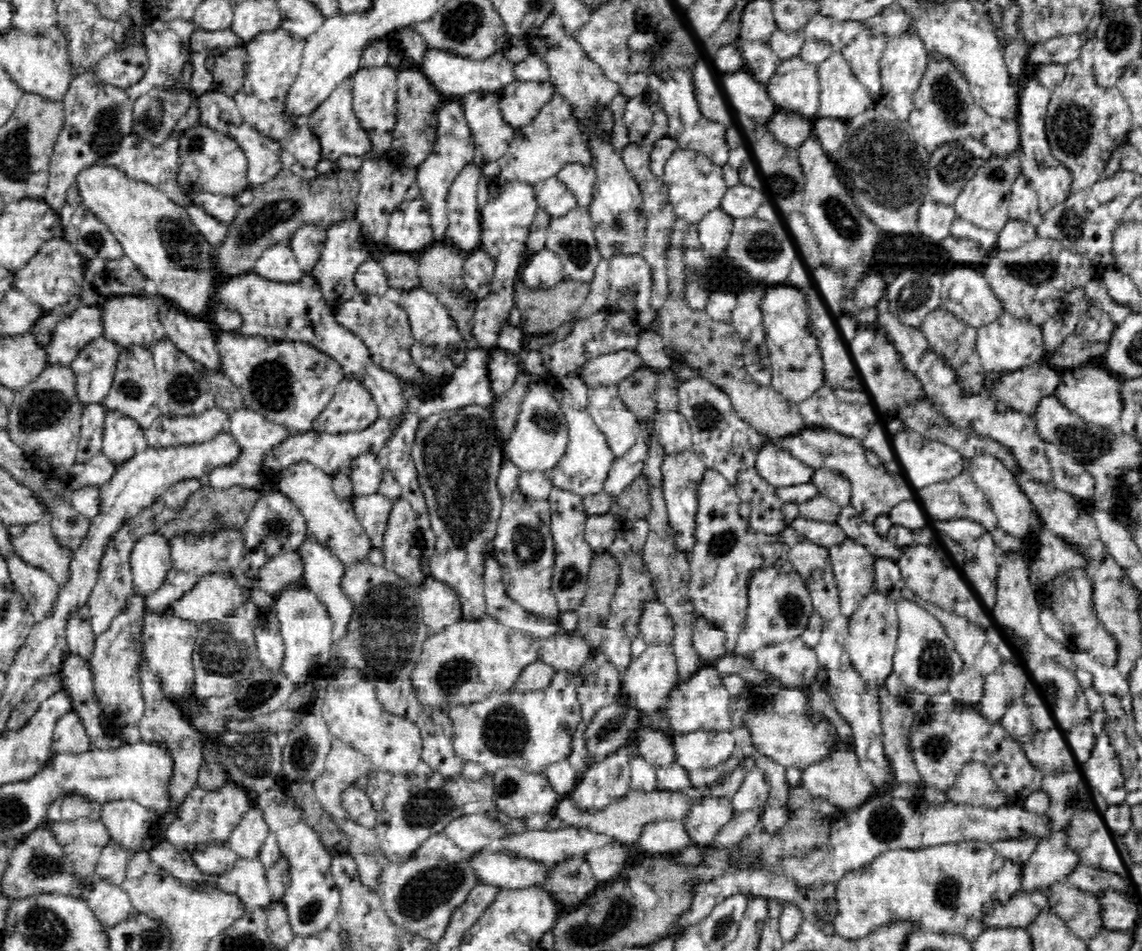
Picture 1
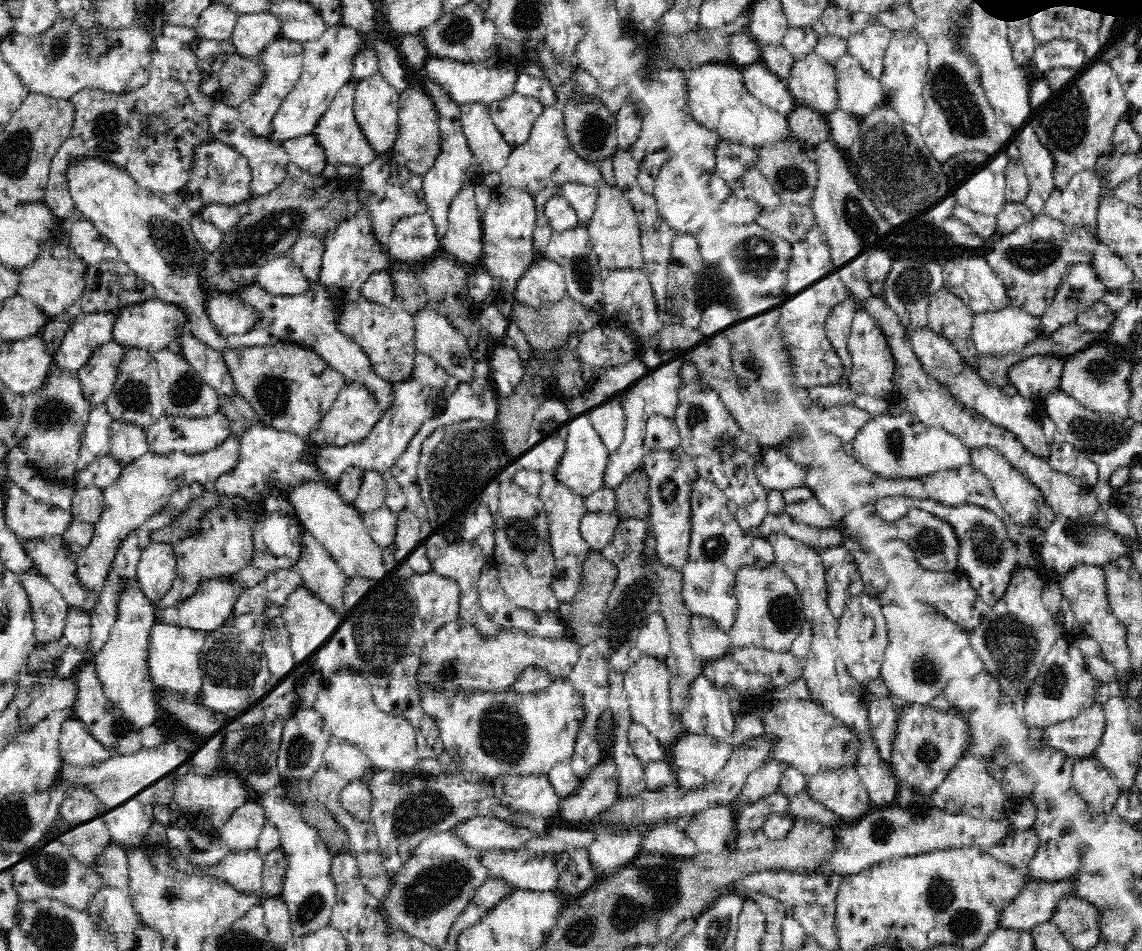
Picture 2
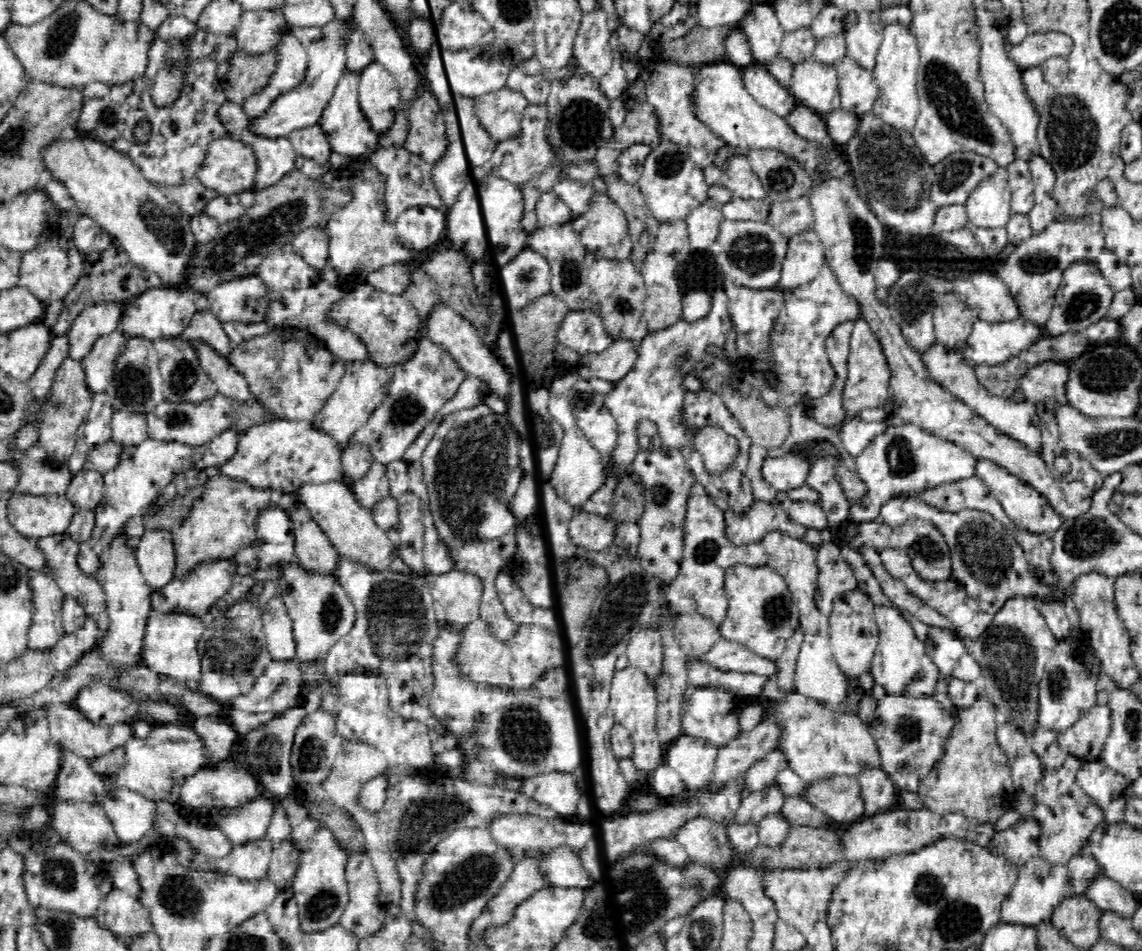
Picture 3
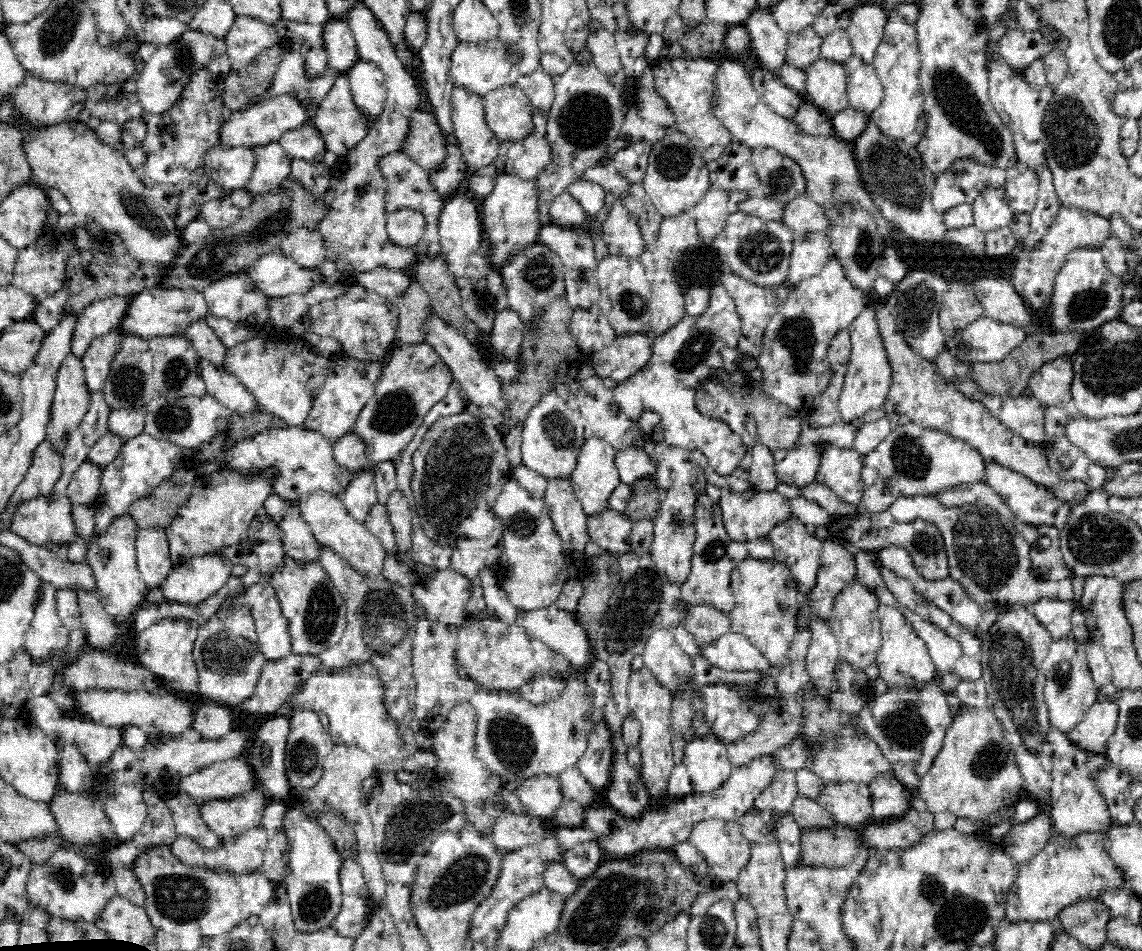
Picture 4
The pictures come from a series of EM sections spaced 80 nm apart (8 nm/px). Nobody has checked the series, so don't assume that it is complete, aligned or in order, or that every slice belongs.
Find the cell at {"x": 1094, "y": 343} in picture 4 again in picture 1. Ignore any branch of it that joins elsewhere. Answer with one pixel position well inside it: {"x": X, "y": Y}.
{"x": 1090, "y": 391}

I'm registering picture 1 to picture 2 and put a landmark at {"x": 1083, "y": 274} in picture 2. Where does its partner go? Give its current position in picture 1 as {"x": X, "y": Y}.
{"x": 1085, "y": 285}

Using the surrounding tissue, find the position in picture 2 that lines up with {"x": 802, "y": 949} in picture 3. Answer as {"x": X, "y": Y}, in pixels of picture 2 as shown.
{"x": 812, "y": 950}

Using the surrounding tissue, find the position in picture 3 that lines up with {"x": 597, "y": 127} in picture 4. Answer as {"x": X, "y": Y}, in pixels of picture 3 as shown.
{"x": 591, "y": 128}

